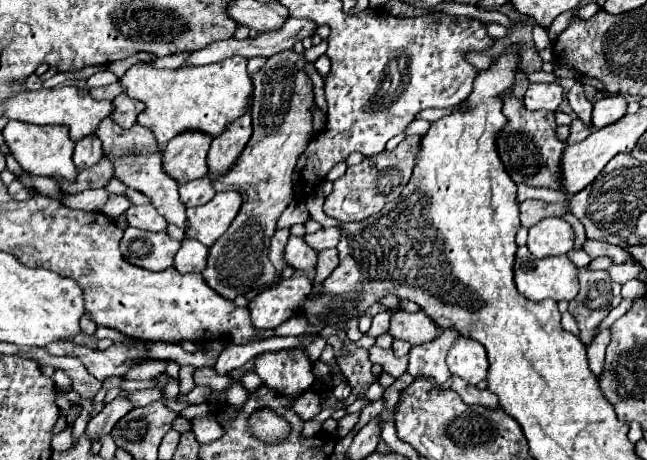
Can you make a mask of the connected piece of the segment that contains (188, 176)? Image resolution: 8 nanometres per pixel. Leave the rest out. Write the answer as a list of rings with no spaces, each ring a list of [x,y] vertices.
[[[184,131],[172,139],[164,149],[164,171],[178,179],[180,185],[208,175],[208,147],[212,143],[210,135],[202,131]]]

